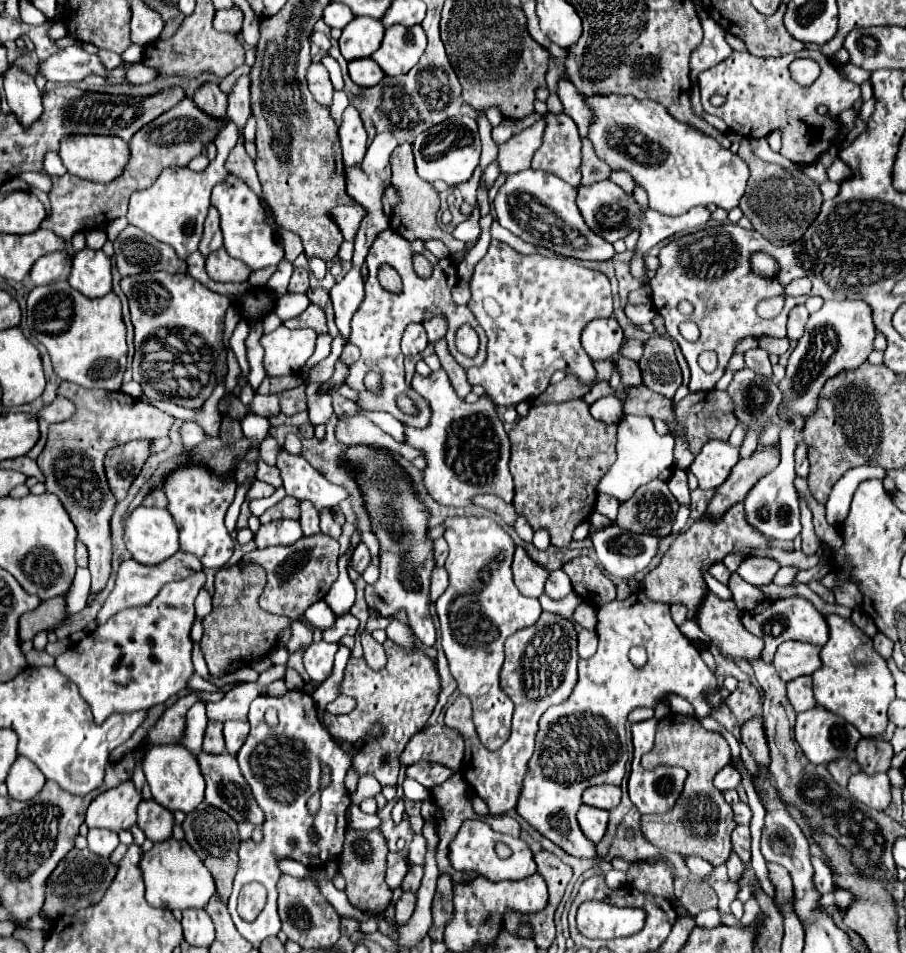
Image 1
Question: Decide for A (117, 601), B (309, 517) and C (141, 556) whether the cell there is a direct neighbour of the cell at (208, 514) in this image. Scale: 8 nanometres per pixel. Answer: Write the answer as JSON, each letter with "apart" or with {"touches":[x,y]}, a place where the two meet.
{"A":{"touches":[193,554]},"B":"apart","C":{"touches":[176,525]}}

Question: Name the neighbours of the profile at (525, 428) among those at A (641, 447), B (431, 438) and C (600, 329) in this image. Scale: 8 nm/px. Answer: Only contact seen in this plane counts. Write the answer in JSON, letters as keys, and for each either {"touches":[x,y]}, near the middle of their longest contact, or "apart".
{"A":{"touches":[614,458]},"B":{"touches":[513,486]},"C":"apart"}

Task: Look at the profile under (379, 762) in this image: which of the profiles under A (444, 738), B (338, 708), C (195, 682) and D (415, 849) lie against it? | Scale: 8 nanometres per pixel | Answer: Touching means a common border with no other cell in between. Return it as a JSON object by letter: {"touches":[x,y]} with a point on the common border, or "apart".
{"A":{"touches":[407,743]},"B":{"touches":[345,713]},"C":"apart","D":"apart"}

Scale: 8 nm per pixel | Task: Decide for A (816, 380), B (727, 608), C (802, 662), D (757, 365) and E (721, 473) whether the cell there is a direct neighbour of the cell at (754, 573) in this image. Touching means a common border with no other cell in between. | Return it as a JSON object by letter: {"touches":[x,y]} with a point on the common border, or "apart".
{"A":"apart","B":"apart","C":"apart","D":"apart","E":"apart"}

